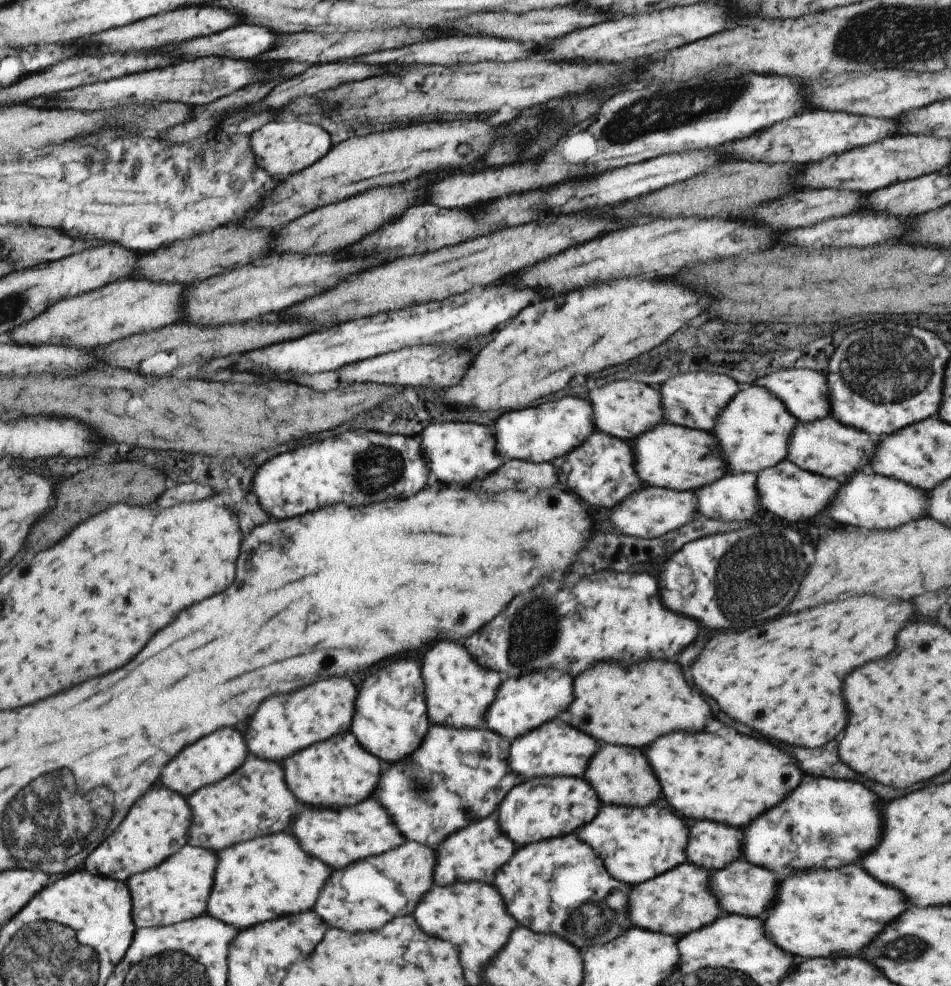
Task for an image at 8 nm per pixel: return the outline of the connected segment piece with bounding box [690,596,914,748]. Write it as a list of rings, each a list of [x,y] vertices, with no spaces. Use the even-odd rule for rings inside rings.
[[[858,596],[816,606],[796,614],[780,616],[744,632],[714,634],[690,668],[690,674],[694,684],[704,694],[714,698],[730,718],[752,726],[762,736],[776,742],[818,748],[834,740],[846,728],[848,712],[842,698],[844,676],[870,660],[888,656],[896,648],[898,632],[908,624],[908,620],[912,622],[912,618],[912,602],[908,604],[902,600],[894,600],[892,604],[890,600],[876,596]]]

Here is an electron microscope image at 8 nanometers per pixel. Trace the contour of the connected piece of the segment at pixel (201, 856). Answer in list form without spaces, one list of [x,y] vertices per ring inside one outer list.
[[[184,846],[158,868],[136,874],[128,878],[128,888],[132,894],[132,918],[137,928],[161,927],[192,920],[207,912],[210,886],[214,884],[218,858],[214,852],[194,846]]]

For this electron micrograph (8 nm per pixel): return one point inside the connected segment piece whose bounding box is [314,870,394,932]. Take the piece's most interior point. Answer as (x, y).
(332, 906)

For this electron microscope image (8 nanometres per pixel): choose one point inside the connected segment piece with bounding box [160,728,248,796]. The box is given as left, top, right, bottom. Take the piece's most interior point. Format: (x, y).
(210, 759)

